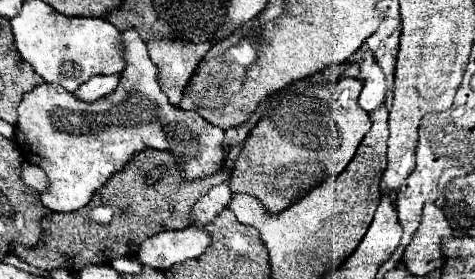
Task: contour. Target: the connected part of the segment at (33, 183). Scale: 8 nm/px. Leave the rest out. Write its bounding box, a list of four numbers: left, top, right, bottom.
[22,162,48,192]

